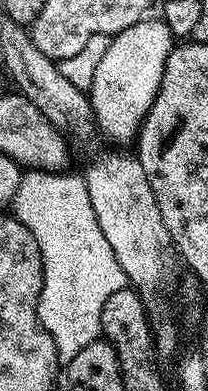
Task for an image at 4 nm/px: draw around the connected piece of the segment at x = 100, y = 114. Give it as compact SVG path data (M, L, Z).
M143 18L128 30L119 32L107 43L104 54L100 58L100 64L96 66L95 73L92 74L92 80L88 89L90 99L90 109L93 112L93 123L98 124L98 128L110 140L115 140L115 145L126 146L126 144L135 139L142 124L146 121L146 116L152 110L152 102L160 90L160 82L164 78L164 66L166 59L172 47L172 35L168 26L162 18L150 20Z

